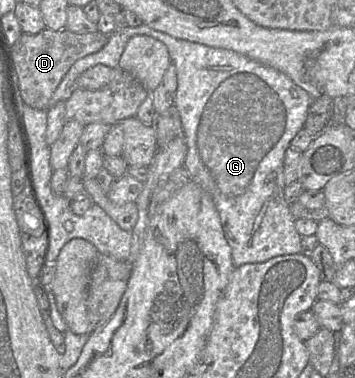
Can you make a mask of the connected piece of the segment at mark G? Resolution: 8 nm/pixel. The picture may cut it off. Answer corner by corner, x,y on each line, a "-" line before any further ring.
146,24
127,26
111,33
101,50
74,62
54,91
51,105
66,101
77,87
77,78
87,69
97,64
117,67
127,42
135,35
151,36
164,43
171,62
176,67
177,89
173,105
179,112
187,144
184,167
190,179
211,195
232,250
234,266
261,263
276,256
301,253
302,236
295,228
296,219
284,197
286,184
283,162
290,142
304,127
308,108
314,98
284,73
235,51
178,39

